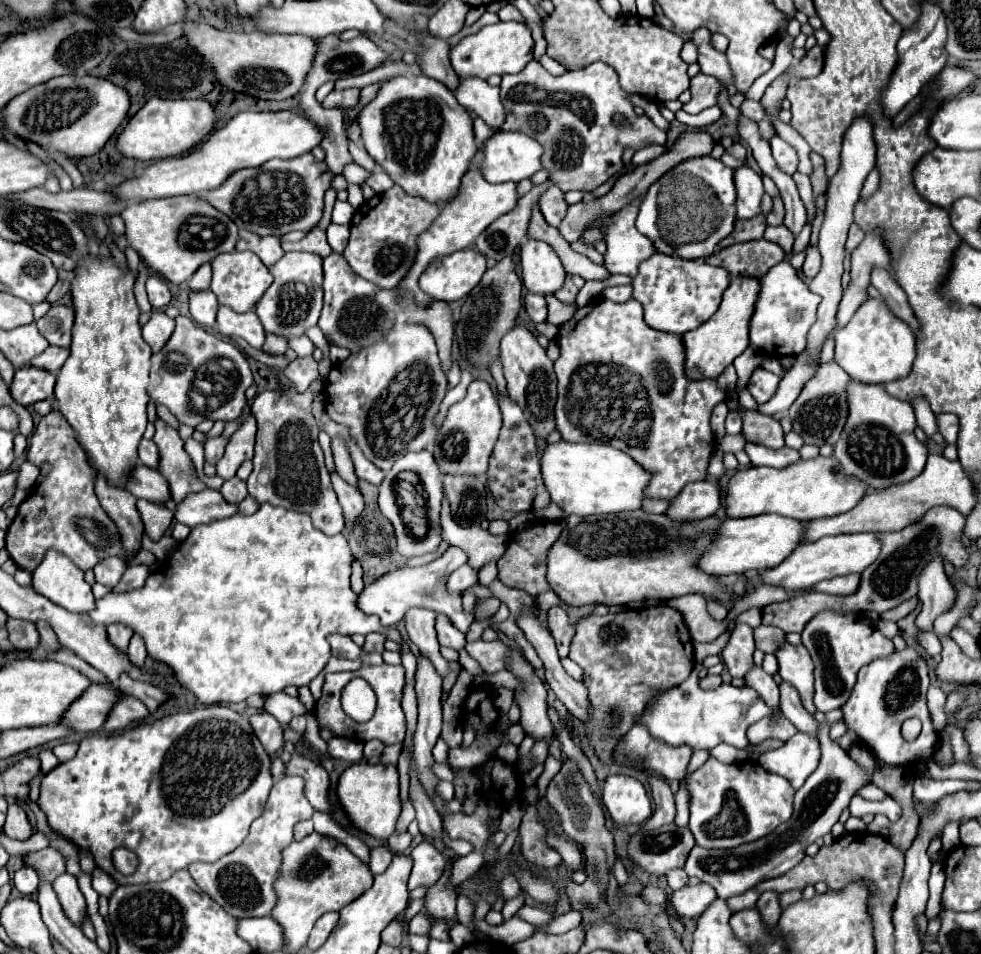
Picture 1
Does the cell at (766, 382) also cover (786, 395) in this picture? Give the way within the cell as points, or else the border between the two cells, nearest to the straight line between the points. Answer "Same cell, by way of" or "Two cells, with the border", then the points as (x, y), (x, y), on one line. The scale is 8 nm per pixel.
Two cells, with the border (759, 406), (768, 403), (768, 401), (770, 401), (770, 399), (774, 397), (776, 391), (778, 390), (778, 385), (780, 384), (781, 378)

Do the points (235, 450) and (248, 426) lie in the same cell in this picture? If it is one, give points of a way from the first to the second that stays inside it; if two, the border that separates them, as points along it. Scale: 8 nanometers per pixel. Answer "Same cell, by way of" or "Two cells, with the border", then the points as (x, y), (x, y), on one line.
Same cell, by way of (240, 438)

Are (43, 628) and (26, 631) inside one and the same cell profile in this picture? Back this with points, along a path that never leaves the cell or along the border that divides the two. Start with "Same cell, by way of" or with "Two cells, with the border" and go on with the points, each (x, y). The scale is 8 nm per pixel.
Two cells, with the border (26, 654), (28, 651), (37, 649), (40, 646), (40, 635), (37, 631), (35, 622)

